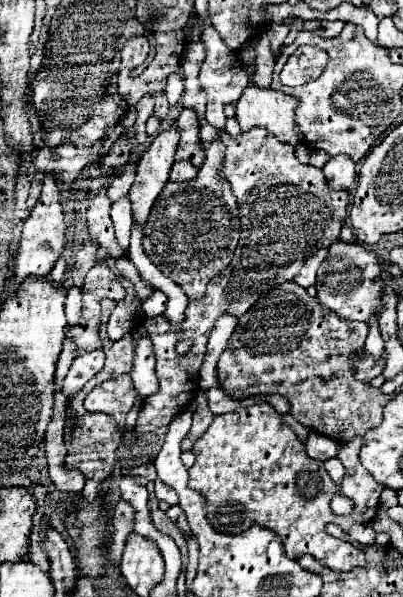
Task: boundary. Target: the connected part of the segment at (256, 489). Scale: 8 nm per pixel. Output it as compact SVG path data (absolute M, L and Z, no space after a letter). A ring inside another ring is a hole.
M261 402L249 408L241 408L229 414L219 414L213 418L213 424L195 442L191 450L195 454L195 464L189 468L189 488L201 492L207 498L207 518L219 532L237 534L237 532L243 532L245 528L251 528L253 524L259 524L265 528L271 528L279 536L289 558L297 560L303 554L311 554L323 566L335 572L347 572L355 566L363 566L367 562L365 554L361 548L355 548L349 542L329 538L329 534L325 532L325 524L333 522L345 530L345 528L351 528L353 524L371 522L377 514L379 496L383 490L383 486L375 482L373 476L361 466L359 448L361 448L361 438L355 436L355 440L341 444L337 454L337 458L343 462L347 470L347 474L343 476L343 494L357 504L357 516L335 516L329 508L331 498L337 494L335 482L331 480L331 476L327 474L327 470L323 468L319 460L313 460L307 456L303 444L297 440L295 432L281 420L275 408L269 402Z

